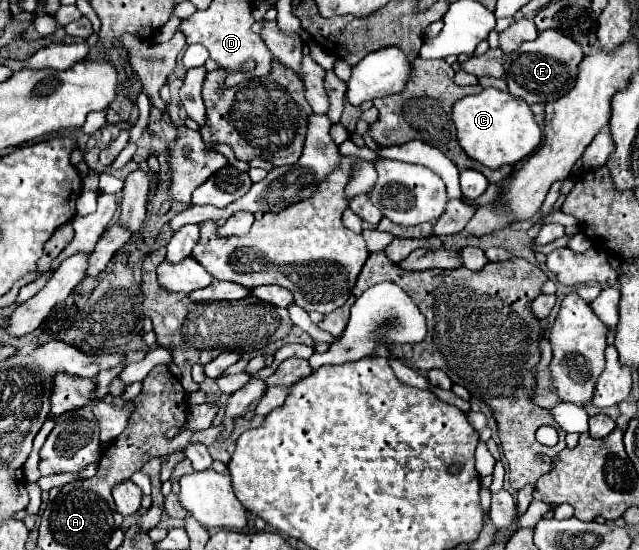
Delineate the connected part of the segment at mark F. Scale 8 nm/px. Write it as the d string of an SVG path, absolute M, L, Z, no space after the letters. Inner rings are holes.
M544 30L534 42L524 42L518 50L504 56L504 70L508 90L514 98L526 100L528 104L546 104L562 98L576 84L578 64L582 62L584 52L578 42L562 36L556 30Z

